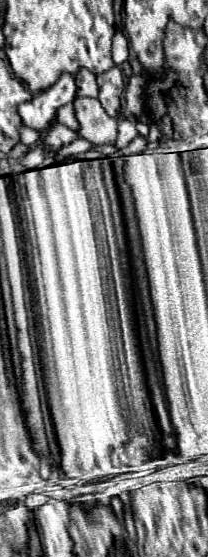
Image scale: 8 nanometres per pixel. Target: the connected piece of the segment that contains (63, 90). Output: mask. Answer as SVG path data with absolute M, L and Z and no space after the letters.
M63 74L51 88L39 92L35 98L19 104L19 116L25 126L35 130L47 130L57 114L57 108L75 100L75 76Z

